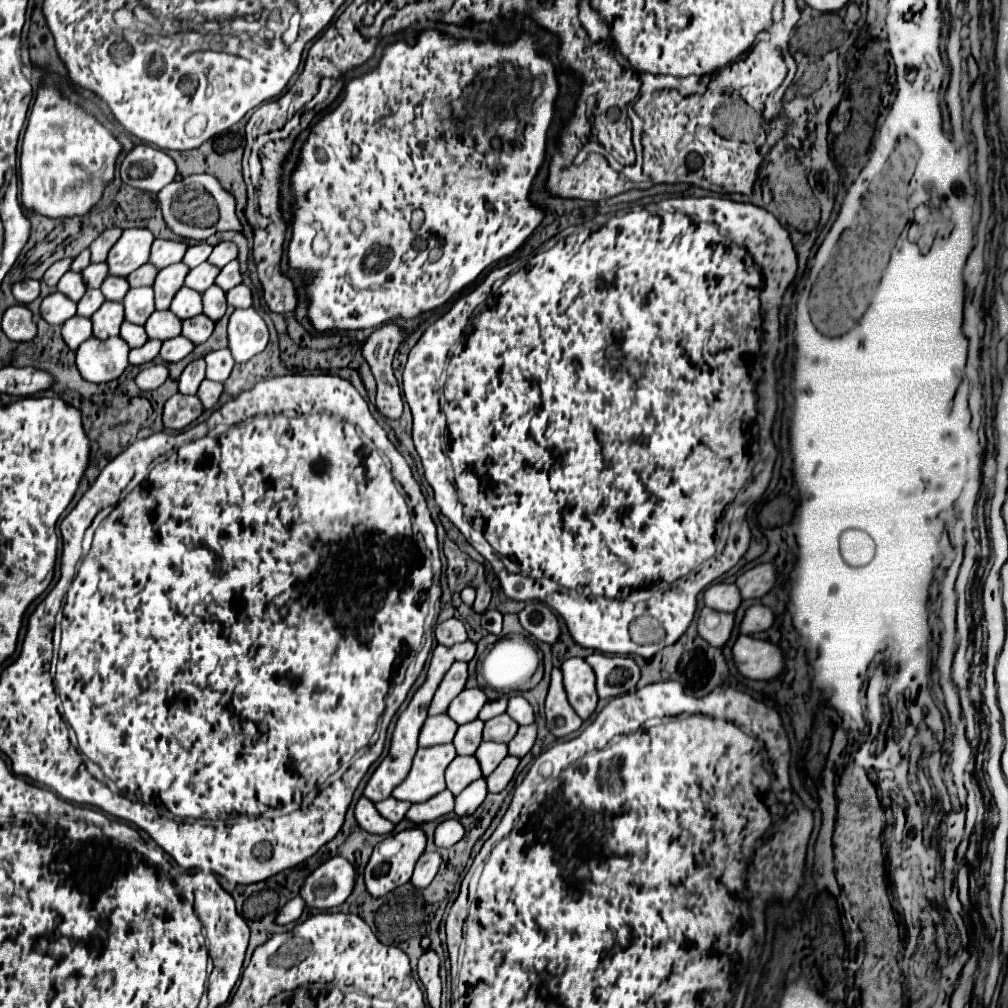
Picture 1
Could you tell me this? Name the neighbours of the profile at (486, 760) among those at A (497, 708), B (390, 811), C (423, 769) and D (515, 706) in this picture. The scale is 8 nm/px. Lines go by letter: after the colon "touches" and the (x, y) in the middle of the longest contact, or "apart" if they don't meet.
A: apart
B: apart
C: apart
D: apart

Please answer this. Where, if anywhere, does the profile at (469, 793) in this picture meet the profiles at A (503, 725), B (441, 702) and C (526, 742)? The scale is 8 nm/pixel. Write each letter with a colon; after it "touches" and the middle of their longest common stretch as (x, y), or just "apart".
A: apart
B: apart
C: apart

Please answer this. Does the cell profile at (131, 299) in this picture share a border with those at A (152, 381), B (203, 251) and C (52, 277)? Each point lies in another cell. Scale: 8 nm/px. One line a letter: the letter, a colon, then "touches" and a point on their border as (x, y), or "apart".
A: apart
B: apart
C: apart

